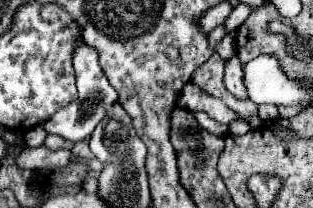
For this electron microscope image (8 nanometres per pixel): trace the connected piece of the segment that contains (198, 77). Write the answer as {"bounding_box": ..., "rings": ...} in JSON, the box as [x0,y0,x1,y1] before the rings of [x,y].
{"bounding_box":[191,54,257,116],"rings":[[[213,54],[203,66],[199,66],[193,72],[191,82],[201,86],[205,92],[209,92],[215,98],[221,98],[231,110],[235,110],[241,116],[251,116],[257,112],[257,106],[251,100],[237,100],[223,84],[223,72],[225,72],[225,60],[219,54]]]}

